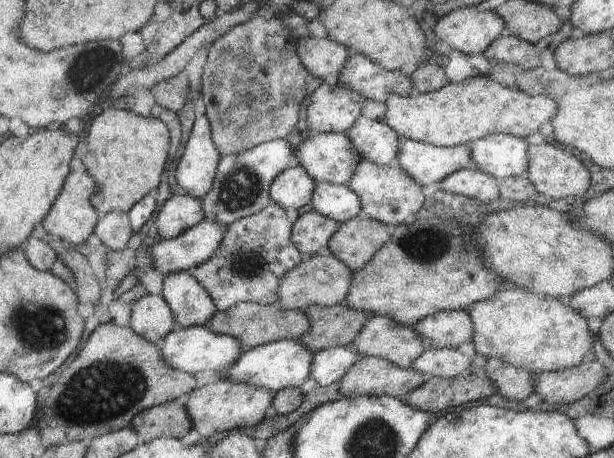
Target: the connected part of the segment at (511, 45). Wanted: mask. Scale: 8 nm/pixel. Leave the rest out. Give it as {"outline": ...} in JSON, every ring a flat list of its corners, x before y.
{"outline":[[513,35,501,36,484,51,483,55,490,63,506,63,532,70,542,67,540,54,535,53,535,44]]}

